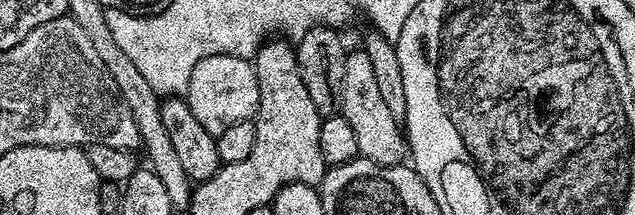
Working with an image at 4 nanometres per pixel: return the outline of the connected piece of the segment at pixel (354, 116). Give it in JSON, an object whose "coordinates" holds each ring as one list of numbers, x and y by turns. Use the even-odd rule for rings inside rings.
{"coordinates":[[347,51,344,62,344,90,340,115,352,126,356,134,356,146,361,159,371,160,380,166,401,164,407,159,408,145,403,125,397,124,391,117,383,96,379,93,375,72,372,71,371,59,366,51]]}

